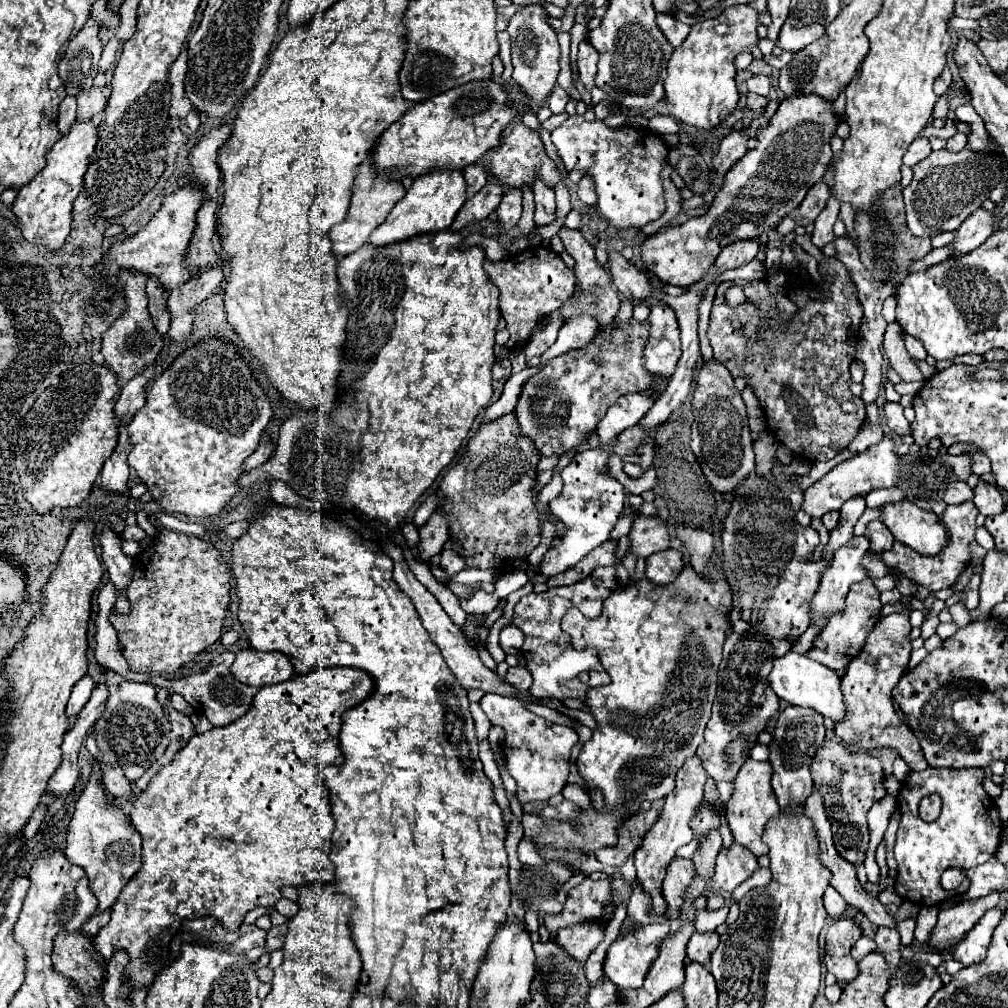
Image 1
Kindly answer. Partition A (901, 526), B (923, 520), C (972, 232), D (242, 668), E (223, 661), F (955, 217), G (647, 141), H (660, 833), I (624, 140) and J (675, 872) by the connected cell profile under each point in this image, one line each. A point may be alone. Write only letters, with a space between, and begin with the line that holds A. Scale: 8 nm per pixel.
A B
C
D
E
F
G I
H
J

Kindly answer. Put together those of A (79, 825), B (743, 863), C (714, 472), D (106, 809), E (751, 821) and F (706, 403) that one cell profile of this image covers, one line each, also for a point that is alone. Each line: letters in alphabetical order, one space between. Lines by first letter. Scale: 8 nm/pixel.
A D
B
C F
E

